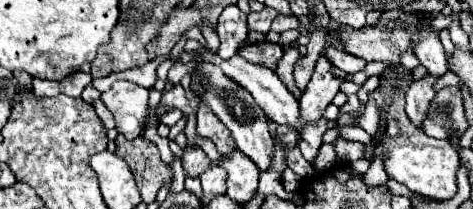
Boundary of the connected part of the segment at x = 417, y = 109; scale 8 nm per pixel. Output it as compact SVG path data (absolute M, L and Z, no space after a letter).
M427 73L423 79L413 81L407 89L407 115L413 121L413 125L417 125L417 127L421 127L429 101L435 97L435 91L433 91L435 81L437 81L437 77L429 77L429 73Z

